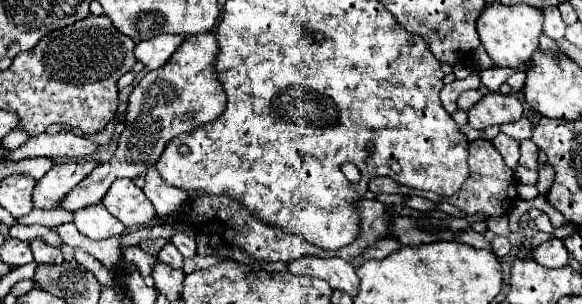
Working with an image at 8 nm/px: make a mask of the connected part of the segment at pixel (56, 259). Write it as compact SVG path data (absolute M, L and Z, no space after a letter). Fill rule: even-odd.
M33 239L33 241L31 241L31 251L33 251L35 261L41 263L41 265L47 265L47 263L51 263L51 265L61 265L61 263L63 263L61 251L55 249L55 247L51 247L51 245L47 245L47 243L43 243L41 239Z

